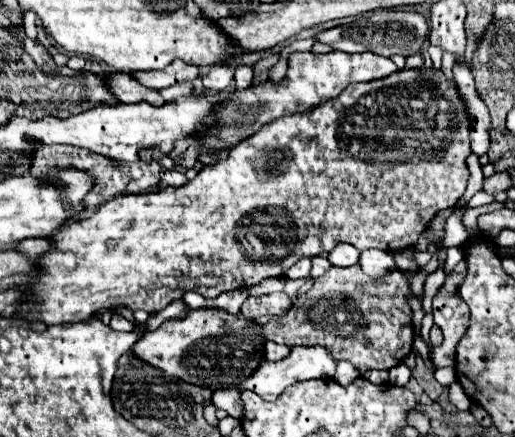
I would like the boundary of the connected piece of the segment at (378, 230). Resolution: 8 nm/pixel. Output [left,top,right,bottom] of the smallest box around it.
[22,69,472,325]

